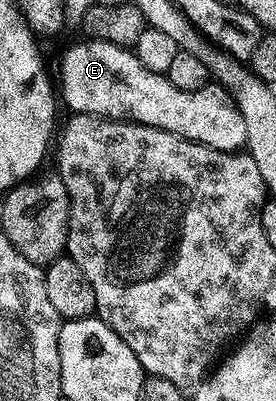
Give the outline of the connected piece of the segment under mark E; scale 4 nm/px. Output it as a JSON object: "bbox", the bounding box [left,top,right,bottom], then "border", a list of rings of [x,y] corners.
{"bbox":[58,41,247,152],"border":[[[83,41],[77,46],[70,47],[60,58],[58,94],[63,105],[65,102],[72,114],[91,114],[94,118],[110,118],[153,126],[159,130],[174,132],[186,140],[194,140],[215,150],[236,152],[247,143],[246,120],[242,118],[242,112],[236,106],[235,97],[225,87],[209,84],[194,92],[182,92],[182,88],[174,88],[174,84],[170,84],[165,75],[144,68],[131,49],[115,46],[109,42]]]}

